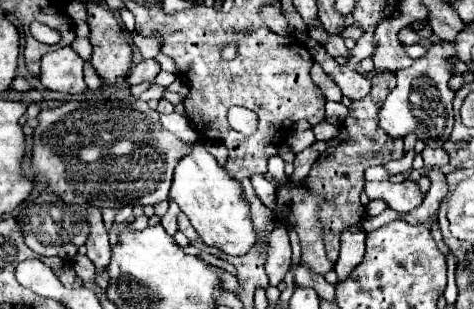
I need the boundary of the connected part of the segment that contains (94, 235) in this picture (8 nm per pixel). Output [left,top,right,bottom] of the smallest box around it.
[86,208,110,272]

